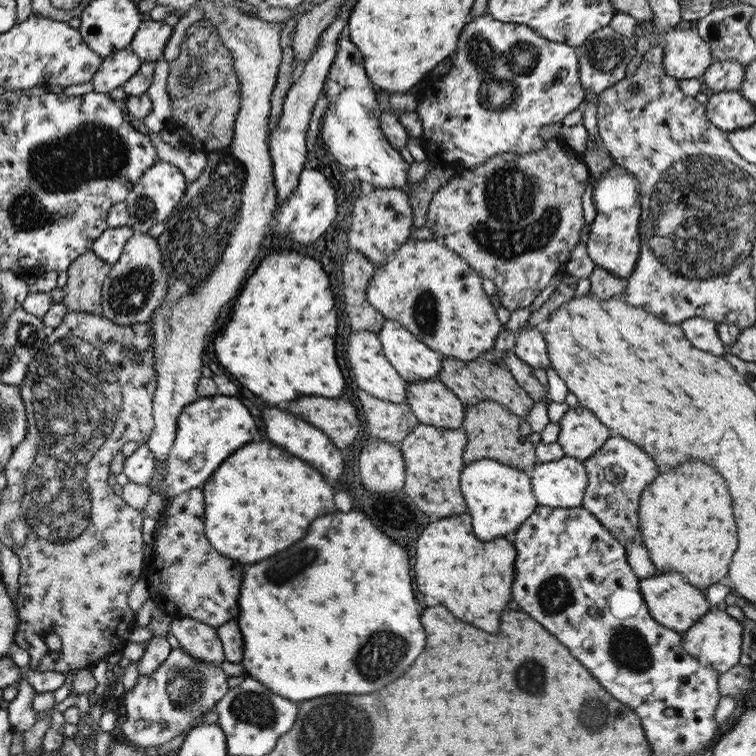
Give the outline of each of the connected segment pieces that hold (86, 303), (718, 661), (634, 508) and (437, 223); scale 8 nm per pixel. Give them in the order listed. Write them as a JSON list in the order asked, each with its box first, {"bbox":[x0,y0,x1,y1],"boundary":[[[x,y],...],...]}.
[{"bbox":[60,249,110,313],"boundary":[[[91,249],[82,252],[66,268],[67,280],[62,286],[60,300],[68,311],[98,313],[100,288],[110,265],[103,262]]]},{"bbox":[681,610,742,674],"boundary":[[[708,610],[685,632],[681,633],[683,652],[693,656],[699,664],[710,666],[718,674],[738,664],[742,643],[742,624],[727,616],[725,611]]]},{"bbox":[581,435,659,546],"boundary":[[[615,435],[609,436],[601,448],[582,463],[588,483],[583,493],[581,507],[589,511],[619,544],[625,546],[631,544],[633,539],[639,539],[639,495],[659,472],[653,459],[636,444]]]},{"bbox":[424,138,590,312],"boundary":[[[559,138],[545,140],[543,148],[528,152],[527,154],[519,155],[511,152],[500,152],[495,156],[490,156],[483,164],[475,168],[461,169],[449,182],[438,188],[438,191],[431,197],[426,208],[424,226],[435,234],[435,241],[458,254],[469,265],[469,268],[475,271],[477,276],[489,278],[495,285],[494,294],[497,295],[500,305],[511,312],[517,310],[517,308],[530,306],[533,298],[548,286],[549,281],[557,272],[563,269],[569,258],[569,252],[577,245],[579,232],[581,232],[581,228],[584,225],[581,210],[581,194],[585,190],[587,181],[590,181],[590,175],[582,156]]]}]

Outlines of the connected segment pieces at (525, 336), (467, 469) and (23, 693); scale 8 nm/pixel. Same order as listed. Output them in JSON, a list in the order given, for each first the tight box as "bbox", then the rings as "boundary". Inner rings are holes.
[{"bbox":[511,323,550,371],"boundary":[[[525,323],[519,328],[518,333],[515,334],[511,351],[519,357],[519,360],[526,362],[533,369],[544,368],[547,371],[547,368],[550,368],[546,344],[540,332],[540,326],[535,327]]]},{"bbox":[459,459,538,542],"boundary":[[[477,459],[464,463],[459,488],[473,532],[483,542],[497,536],[512,537],[538,505],[531,492],[528,471],[514,469],[493,459]]]},{"bbox":[6,673,36,731],"boundary":[[[20,673],[16,684],[17,694],[8,702],[6,711],[8,712],[9,724],[13,730],[24,731],[35,724],[36,711],[31,708],[31,700],[36,694],[31,688],[25,675]]]}]

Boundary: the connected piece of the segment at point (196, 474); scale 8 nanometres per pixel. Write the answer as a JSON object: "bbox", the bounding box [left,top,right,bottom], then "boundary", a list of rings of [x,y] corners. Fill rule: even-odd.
{"bbox":[160,396,257,506],"boundary":[[[209,396],[199,398],[184,406],[177,417],[175,438],[168,452],[167,468],[165,469],[164,492],[160,495],[164,506],[180,492],[201,485],[213,474],[213,470],[237,448],[251,442],[257,434],[255,422],[247,408],[229,396]],[[201,456],[201,466],[193,468],[195,458]]]}

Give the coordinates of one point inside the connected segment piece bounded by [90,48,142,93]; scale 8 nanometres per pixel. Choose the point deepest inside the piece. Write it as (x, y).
(115, 70)

